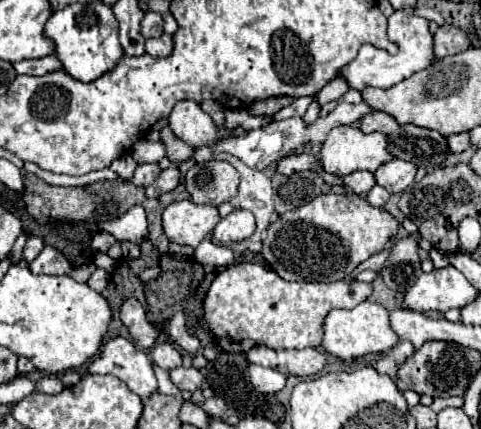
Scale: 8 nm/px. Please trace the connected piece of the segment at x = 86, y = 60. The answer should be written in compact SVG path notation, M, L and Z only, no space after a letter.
M103 2L69 4L55 10L45 24L45 36L55 42L55 56L63 64L63 70L81 82L93 82L123 58L123 48L119 44L119 24L111 6Z

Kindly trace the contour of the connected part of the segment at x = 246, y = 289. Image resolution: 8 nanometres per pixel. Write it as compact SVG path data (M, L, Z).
M243 262L243 264L233 264L229 268L225 268L213 280L213 284L207 292L207 298L203 302L205 324L215 334L217 344L225 352L247 352L249 348L259 346L259 344L271 346L275 350L281 350L281 348L317 348L321 344L321 334L323 334L321 326L323 326L323 318L327 316L327 312L333 308L353 308L359 302L367 300L371 292L373 292L371 284L357 282L357 280L353 280L351 284L345 284L343 280L329 282L329 284L287 282L279 274L275 274L269 268L263 268L257 262Z

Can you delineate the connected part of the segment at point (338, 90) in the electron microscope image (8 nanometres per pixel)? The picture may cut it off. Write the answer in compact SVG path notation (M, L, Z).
M339 76L339 78L333 78L333 80L317 94L317 100L319 100L319 104L327 104L327 102L331 102L331 100L341 100L341 96L343 96L347 90L349 90L347 80L345 80L343 76Z

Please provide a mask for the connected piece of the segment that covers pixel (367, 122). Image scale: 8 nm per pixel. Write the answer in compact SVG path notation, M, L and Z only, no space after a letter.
M371 112L371 114L363 116L359 128L365 134L367 132L383 132L387 136L387 140L389 140L389 154L393 158L399 158L399 160L405 160L405 162L413 162L413 164L423 166L423 168L435 168L437 164L443 164L445 156L449 154L445 136L441 136L439 132L427 130L427 128L419 128L419 126L413 126L413 124L399 124L393 116L385 114L385 112Z

